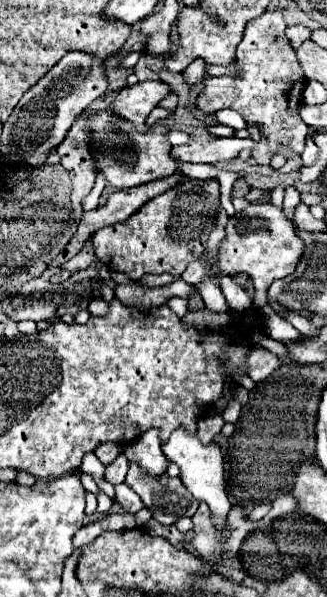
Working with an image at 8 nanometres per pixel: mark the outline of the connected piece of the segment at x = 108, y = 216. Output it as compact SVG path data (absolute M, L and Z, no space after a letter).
M175 173L175 175L171 175L171 179L159 179L159 181L155 181L155 183L145 183L143 187L131 187L131 189L121 189L121 191L115 191L111 197L109 197L109 201L103 205L103 207L97 207L97 209L93 209L93 211L85 211L83 213L83 219L81 219L81 223L79 223L79 229L77 229L77 233L73 235L73 239L69 241L69 245L49 263L49 269L55 269L55 267L61 267L63 263L67 263L71 257L75 257L79 251L81 251L81 247L85 245L85 241L97 231L97 229L101 229L101 227L107 227L107 225L117 225L117 223L123 223L123 221L127 221L139 207L143 207L149 199L153 199L153 197L157 197L157 195L161 195L161 193L165 193L167 189L171 189L171 187L175 187L175 183L179 183L179 179L181 179L181 175L179 173Z

